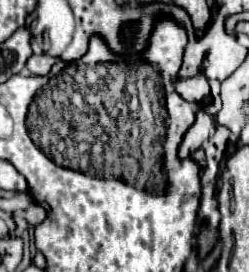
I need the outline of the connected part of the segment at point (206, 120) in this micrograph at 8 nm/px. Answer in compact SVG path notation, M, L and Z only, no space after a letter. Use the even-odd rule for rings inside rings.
M202 109L196 111L196 121L194 125L184 133L182 137L182 143L178 147L178 157L184 159L184 157L190 157L196 149L202 147L202 143L210 137L210 131L214 127L214 117L204 113Z

